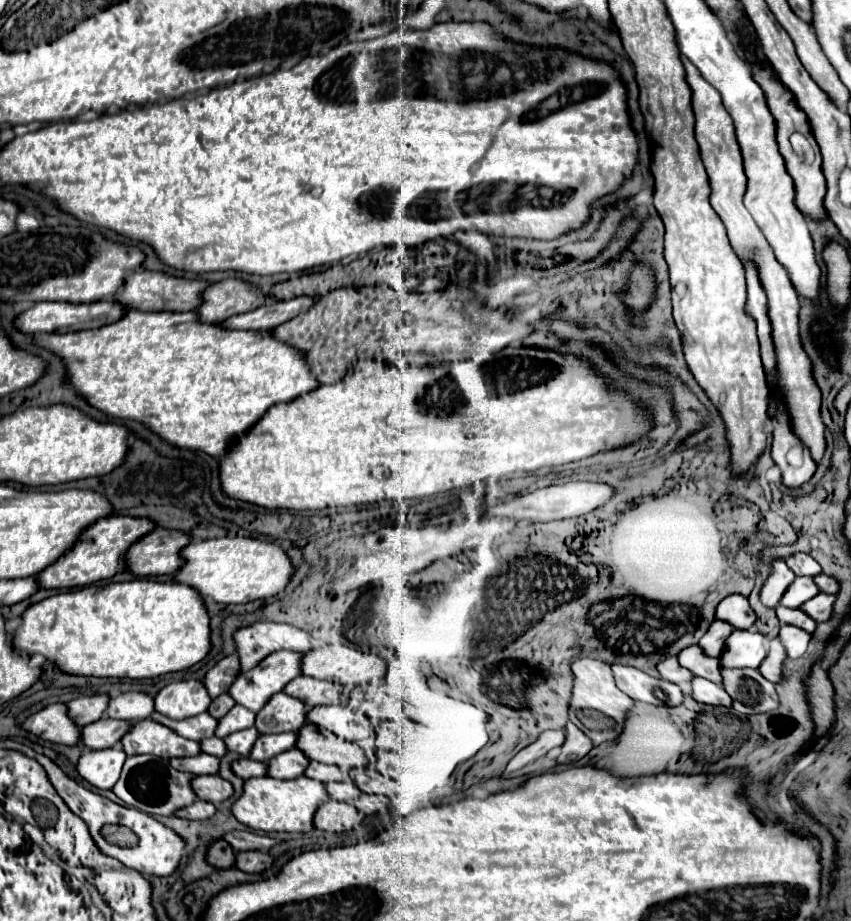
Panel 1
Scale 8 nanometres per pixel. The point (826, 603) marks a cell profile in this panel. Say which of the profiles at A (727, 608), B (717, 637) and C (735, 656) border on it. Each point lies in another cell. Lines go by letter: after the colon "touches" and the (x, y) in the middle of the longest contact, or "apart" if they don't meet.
A: apart
B: apart
C: apart

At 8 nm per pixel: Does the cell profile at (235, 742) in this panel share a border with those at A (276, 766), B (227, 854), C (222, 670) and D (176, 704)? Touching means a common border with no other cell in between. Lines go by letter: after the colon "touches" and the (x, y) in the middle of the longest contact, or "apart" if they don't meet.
A: apart
B: apart
C: apart
D: apart

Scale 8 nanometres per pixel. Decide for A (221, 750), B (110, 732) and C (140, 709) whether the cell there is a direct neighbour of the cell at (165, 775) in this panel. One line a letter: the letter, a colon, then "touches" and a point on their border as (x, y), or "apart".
A: apart
B: apart
C: apart

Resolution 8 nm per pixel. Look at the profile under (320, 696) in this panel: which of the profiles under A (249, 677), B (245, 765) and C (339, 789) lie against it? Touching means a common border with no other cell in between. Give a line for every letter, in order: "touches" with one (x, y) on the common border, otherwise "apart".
A: touches (292, 681)
B: apart
C: apart

